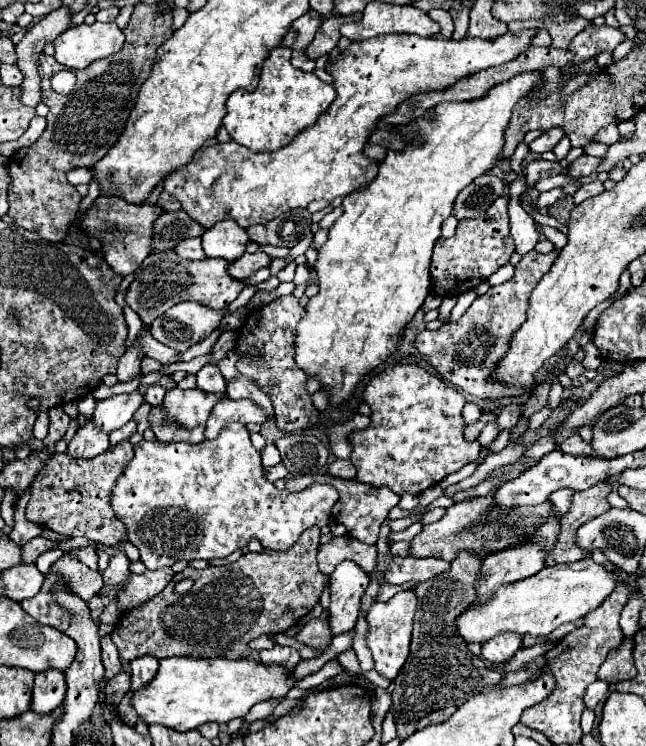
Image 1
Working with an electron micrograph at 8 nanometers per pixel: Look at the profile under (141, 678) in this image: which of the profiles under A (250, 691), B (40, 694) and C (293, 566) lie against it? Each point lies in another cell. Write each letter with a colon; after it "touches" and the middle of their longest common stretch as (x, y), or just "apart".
A: touches (151, 680)
B: apart
C: touches (144, 655)

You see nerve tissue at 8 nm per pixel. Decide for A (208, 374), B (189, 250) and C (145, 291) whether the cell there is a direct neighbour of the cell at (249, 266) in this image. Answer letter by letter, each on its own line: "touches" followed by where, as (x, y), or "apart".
A: apart
B: apart
C: touches (232, 275)

